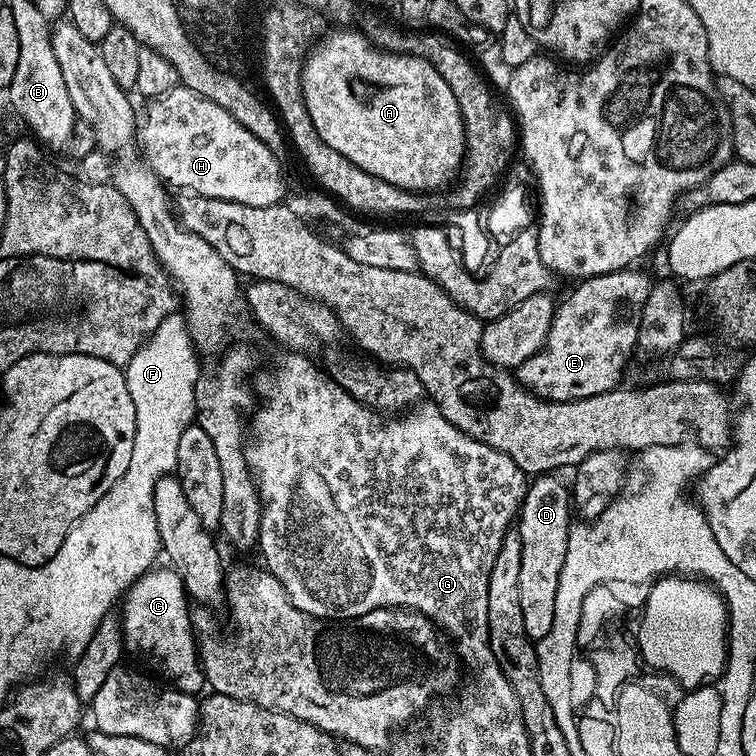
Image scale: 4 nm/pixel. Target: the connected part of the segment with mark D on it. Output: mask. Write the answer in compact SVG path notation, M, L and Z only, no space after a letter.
M556 474L537 475L529 483L518 513L518 531L522 542L518 599L522 601L522 623L526 625L526 634L533 642L546 638L550 625L554 623L554 597L558 595L558 578L562 578L562 562L566 562L568 532L574 523L569 485L565 481L563 484L558 477Z

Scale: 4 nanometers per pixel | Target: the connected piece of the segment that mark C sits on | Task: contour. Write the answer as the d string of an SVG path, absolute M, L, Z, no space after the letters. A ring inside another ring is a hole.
M170 566L160 567L153 567L139 576L123 595L124 646L138 659L145 660L149 664L147 667L171 687L179 692L196 694L200 687L205 687L206 681L204 671L200 669L198 637L192 627L190 607L188 608L190 597L184 591L180 575Z

